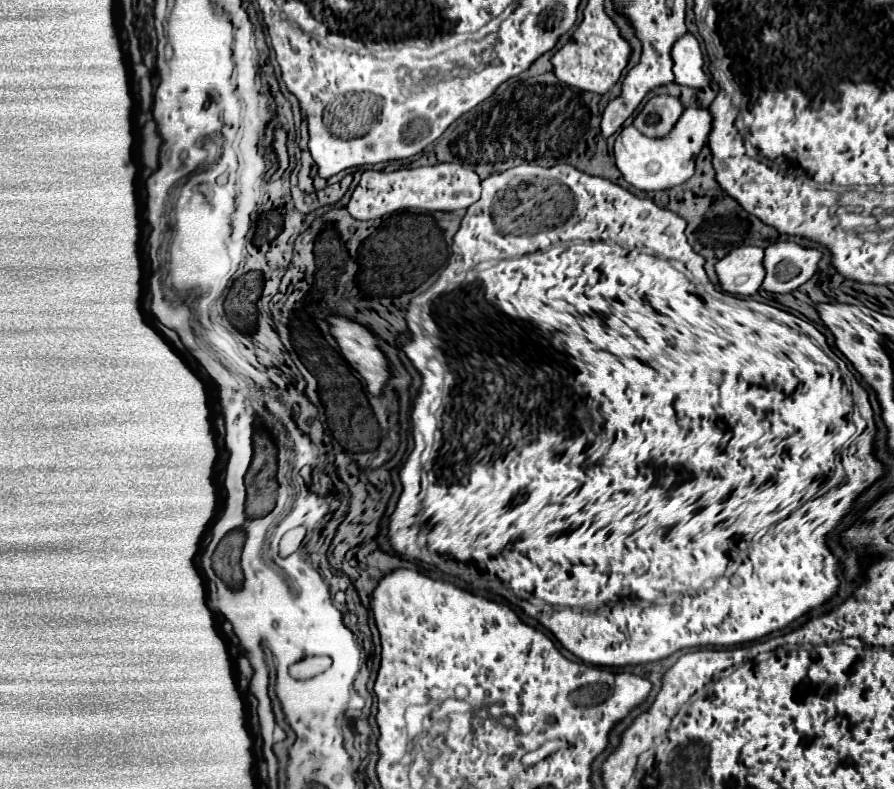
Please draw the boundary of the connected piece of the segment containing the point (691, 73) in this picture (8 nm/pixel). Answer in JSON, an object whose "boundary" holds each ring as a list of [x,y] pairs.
{"boundary":[[[692,34],[682,36],[672,48],[674,74],[676,82],[690,88],[706,88],[710,86],[710,78],[704,72],[704,56],[698,40]]]}

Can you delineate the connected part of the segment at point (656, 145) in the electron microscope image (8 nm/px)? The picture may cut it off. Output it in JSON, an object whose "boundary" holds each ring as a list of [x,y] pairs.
{"boundary":[[[686,108],[680,120],[676,122],[672,134],[664,140],[648,138],[640,134],[634,126],[626,126],[614,142],[614,158],[616,166],[622,172],[624,180],[638,190],[656,192],[670,190],[674,186],[684,184],[696,172],[696,156],[708,144],[708,134],[712,130],[712,114],[706,108]]]}

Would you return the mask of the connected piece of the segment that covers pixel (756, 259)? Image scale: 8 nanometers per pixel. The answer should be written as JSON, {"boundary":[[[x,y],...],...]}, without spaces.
{"boundary":[[[738,246],[730,250],[716,264],[716,274],[724,292],[752,296],[760,290],[766,276],[764,250],[758,246]]]}

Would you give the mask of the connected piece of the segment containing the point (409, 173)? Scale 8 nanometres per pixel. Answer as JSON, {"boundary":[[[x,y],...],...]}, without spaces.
{"boundary":[[[436,164],[420,168],[400,168],[394,172],[364,170],[360,184],[352,192],[348,202],[348,212],[356,220],[374,220],[403,211],[417,213],[452,212],[467,209],[480,198],[480,178],[476,172],[460,164]]]}

